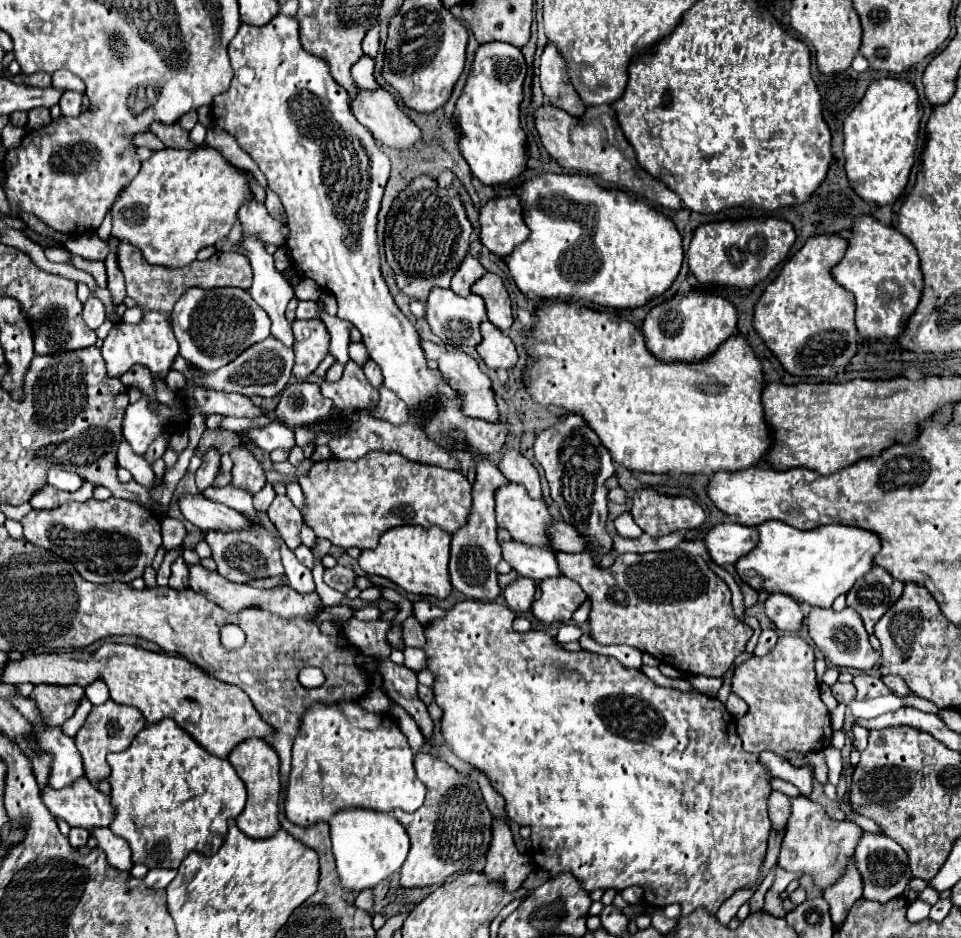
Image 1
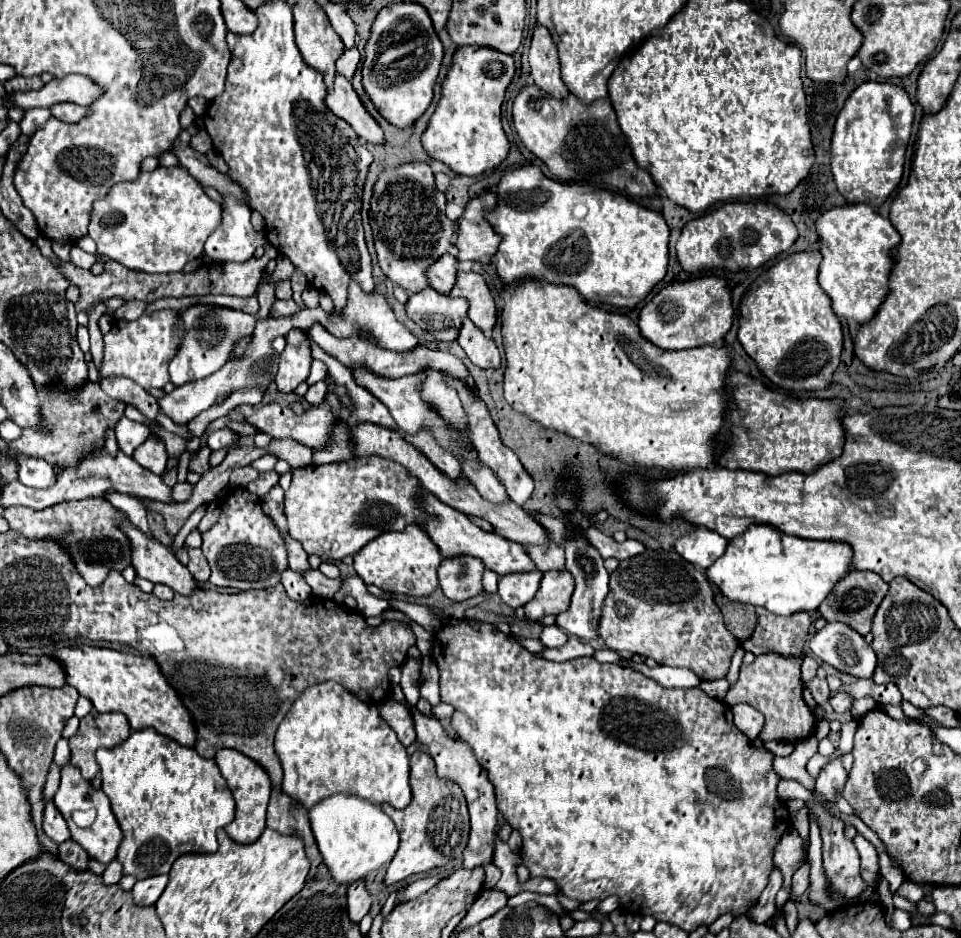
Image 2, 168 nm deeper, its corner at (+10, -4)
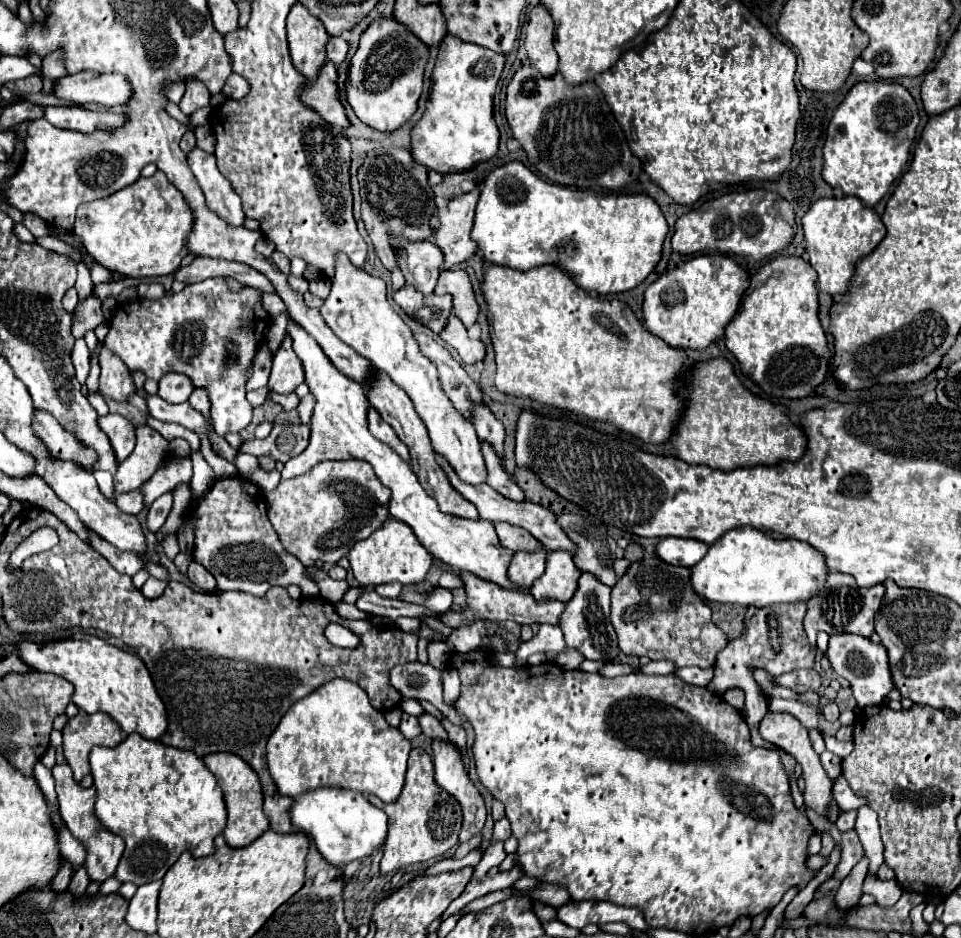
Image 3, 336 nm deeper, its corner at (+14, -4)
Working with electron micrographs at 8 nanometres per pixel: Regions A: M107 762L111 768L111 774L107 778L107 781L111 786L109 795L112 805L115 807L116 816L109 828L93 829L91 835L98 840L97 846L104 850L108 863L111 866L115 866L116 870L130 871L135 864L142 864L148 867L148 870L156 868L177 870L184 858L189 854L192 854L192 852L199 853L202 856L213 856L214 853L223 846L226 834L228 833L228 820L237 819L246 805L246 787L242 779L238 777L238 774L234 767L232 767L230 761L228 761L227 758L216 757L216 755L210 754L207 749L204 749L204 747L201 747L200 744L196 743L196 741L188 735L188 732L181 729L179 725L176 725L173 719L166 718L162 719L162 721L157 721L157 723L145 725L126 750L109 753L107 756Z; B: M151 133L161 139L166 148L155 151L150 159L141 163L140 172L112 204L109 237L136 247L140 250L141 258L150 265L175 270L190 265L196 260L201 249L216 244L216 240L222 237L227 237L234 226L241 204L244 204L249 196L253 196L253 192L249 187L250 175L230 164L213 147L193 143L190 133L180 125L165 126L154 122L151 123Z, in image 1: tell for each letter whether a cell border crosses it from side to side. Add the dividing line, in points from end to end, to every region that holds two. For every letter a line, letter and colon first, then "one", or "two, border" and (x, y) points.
A: two, border (109, 827), (128, 844), (131, 851), (131, 860), (134, 864)
B: two, border (199, 147), (193, 150), (166, 148)

